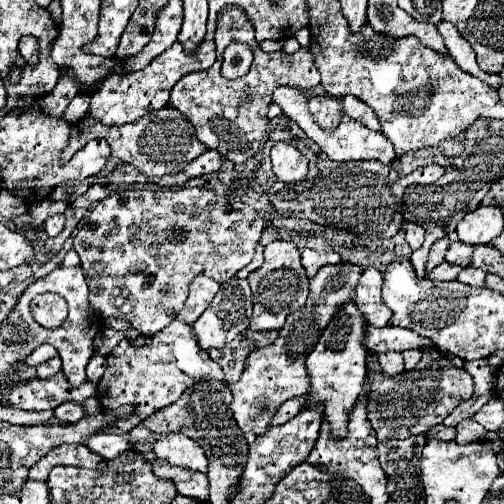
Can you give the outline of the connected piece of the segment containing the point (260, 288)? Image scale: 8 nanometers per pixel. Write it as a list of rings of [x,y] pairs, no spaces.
[[[273,241],[265,247],[263,251],[265,261],[259,269],[249,273],[247,281],[253,291],[253,319],[251,319],[251,329],[253,331],[271,331],[271,329],[281,329],[285,323],[285,317],[305,305],[307,293],[309,293],[309,281],[307,275],[303,273],[301,265],[301,255],[295,243],[291,241]]]

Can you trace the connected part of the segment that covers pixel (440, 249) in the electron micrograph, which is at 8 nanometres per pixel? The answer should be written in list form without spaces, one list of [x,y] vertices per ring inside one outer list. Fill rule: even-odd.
[[[443,237],[443,239],[439,239],[439,241],[433,243],[431,253],[429,253],[429,261],[427,261],[427,271],[431,271],[433,267],[437,267],[439,263],[443,263],[443,257],[445,257],[445,251],[449,249],[449,245],[451,245],[449,237]]]

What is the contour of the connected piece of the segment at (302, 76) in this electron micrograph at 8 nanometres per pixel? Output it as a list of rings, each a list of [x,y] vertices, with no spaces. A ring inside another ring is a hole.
[[[227,7],[219,13],[217,19],[217,31],[215,31],[215,45],[217,45],[217,61],[207,71],[187,73],[171,91],[169,107],[181,111],[191,125],[197,131],[197,139],[207,147],[219,151],[225,159],[233,163],[245,163],[245,159],[255,157],[255,153],[261,149],[261,143],[265,141],[265,135],[269,131],[269,119],[267,119],[267,107],[271,105],[273,91],[281,85],[299,87],[299,89],[311,89],[319,85],[319,71],[313,67],[313,57],[309,49],[299,49],[297,53],[289,55],[285,51],[277,53],[265,53],[261,51],[259,43],[253,37],[253,25],[247,17],[247,13],[239,7]],[[233,43],[245,43],[253,51],[255,59],[247,75],[229,81],[221,75],[221,61],[223,61],[223,49]]]

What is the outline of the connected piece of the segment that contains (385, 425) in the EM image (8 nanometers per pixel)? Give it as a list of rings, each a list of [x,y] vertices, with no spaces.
[[[427,357],[421,363],[423,373],[403,373],[394,378],[385,377],[375,359],[367,359],[367,373],[371,381],[371,393],[367,397],[367,419],[375,429],[377,441],[407,439],[411,435],[425,435],[431,427],[443,423],[443,419],[465,399],[473,395],[471,375],[453,367],[447,357]]]

